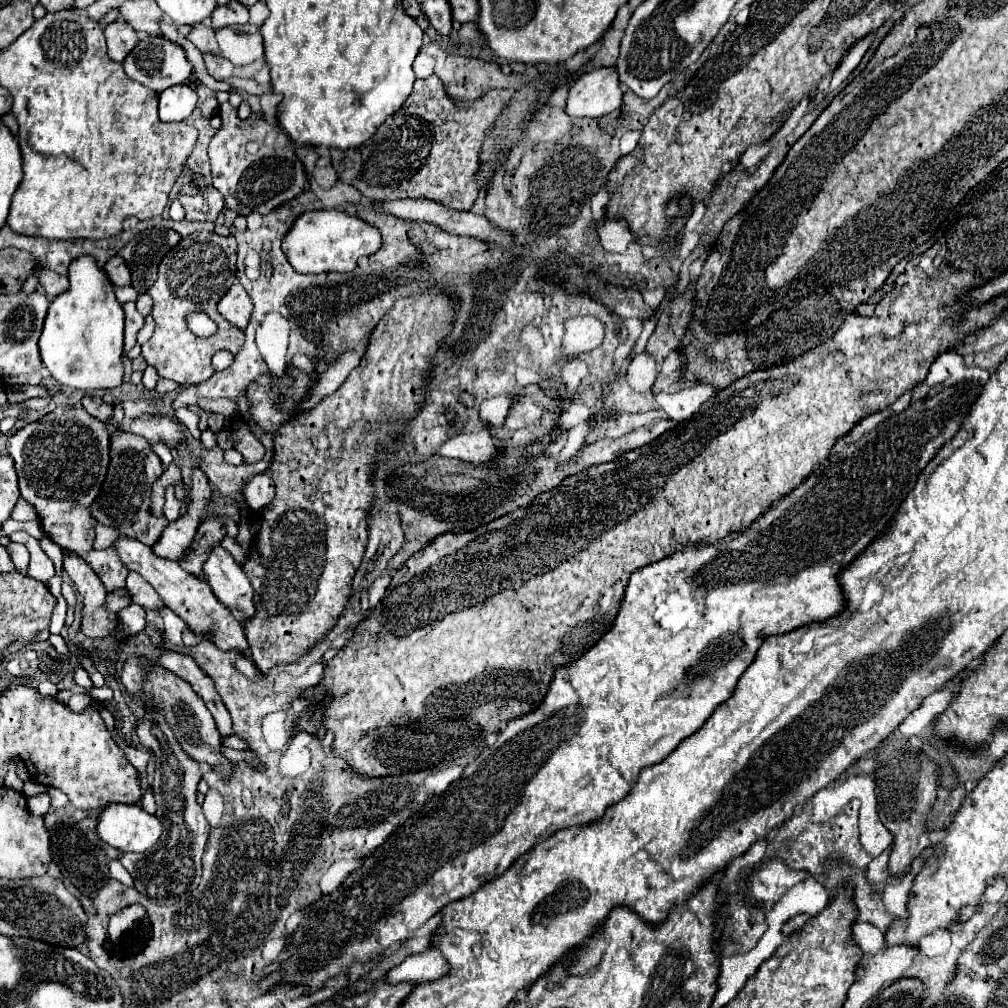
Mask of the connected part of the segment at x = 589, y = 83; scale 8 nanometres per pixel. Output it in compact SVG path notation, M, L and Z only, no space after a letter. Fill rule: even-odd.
M596 68L582 74L568 92L566 114L574 118L600 118L622 104L618 72L614 68Z

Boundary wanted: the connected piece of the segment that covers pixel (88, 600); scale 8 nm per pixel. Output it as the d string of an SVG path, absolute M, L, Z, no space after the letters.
M64 552L64 570L76 584L78 592L84 598L84 608L82 608L82 624L80 632L86 638L92 640L104 640L112 638L114 642L126 642L130 636L120 634L120 618L116 612L108 610L106 606L106 590L102 588L102 582L94 572L90 572L90 566L78 556L72 556L72 552Z

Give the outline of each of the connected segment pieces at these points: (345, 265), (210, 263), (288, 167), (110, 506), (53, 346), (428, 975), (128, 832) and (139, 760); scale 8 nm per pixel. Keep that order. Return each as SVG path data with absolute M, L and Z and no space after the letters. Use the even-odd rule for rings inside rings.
M310 210L300 214L282 240L288 262L302 274L320 272L352 272L358 258L374 254L382 244L380 230L342 210Z
M196 232L194 238L182 238L176 248L170 250L170 256L162 260L158 268L158 284L150 288L154 300L154 334L148 342L142 344L142 356L148 366L156 368L160 378L170 378L180 386L200 384L208 380L214 372L212 356L218 350L228 350L236 354L242 348L244 332L234 328L222 314L216 310L220 298L236 280L236 240L232 236L218 236L216 232ZM200 310L206 312L218 326L216 334L210 338L198 338L186 326L186 314Z
M230 102L220 104L220 118L222 126L210 142L208 154L212 160L212 184L222 192L226 208L238 210L242 216L248 216L250 212L268 214L278 204L284 204L306 190L308 174L280 124L270 124L260 114L240 120Z
M112 432L110 458L112 460L110 460L106 482L102 486L100 496L92 504L92 516L100 524L116 528L122 536L134 538L134 540L152 548L168 524L166 518L158 518L150 510L152 484L164 472L162 462L152 452L150 444L142 436L136 436L132 432Z
M82 256L70 264L70 288L68 292L56 296L48 308L48 316L44 320L44 330L38 340L40 356L44 366L48 368L50 376L56 378L62 386L70 386L82 392L96 392L96 390L112 390L122 386L124 378L124 312L122 304L114 296L114 286L106 280L106 274L96 268L94 260Z
M428 948L422 954L408 956L400 966L392 968L388 974L390 982L408 980L410 982L432 982L446 976L450 970L446 958L436 948Z
M110 804L98 818L98 836L120 852L146 852L162 836L162 822L140 806Z
M117 731L112 732L111 735L116 744L124 750L126 758L132 762L132 766L136 768L136 772L138 772L138 776L140 776L140 774L146 770L146 764L148 764L148 760L150 760L150 752L146 752L146 750L138 750L138 748L128 746L128 744L118 737Z

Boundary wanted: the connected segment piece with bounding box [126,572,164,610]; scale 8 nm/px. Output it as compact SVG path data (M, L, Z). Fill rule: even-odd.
M130 572L126 582L128 582L126 588L128 588L130 600L134 604L140 604L140 606L144 606L148 610L160 610L164 606L164 602L158 596L158 592L138 572Z

